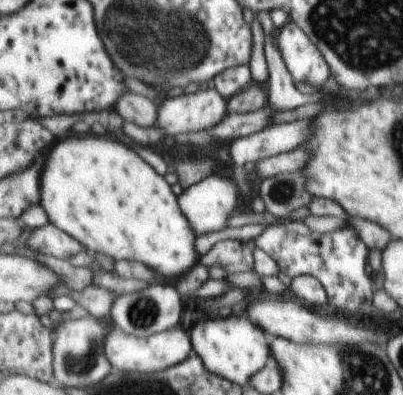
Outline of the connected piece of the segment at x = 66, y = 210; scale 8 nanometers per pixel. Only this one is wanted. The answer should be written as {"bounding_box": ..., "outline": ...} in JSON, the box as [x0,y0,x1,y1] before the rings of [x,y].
{"bounding_box":[40,134,202,282],"outline":[[[95,134],[95,136],[83,136],[83,138],[69,138],[69,140],[63,140],[61,144],[57,144],[51,150],[49,158],[47,158],[47,164],[45,164],[45,170],[43,170],[43,178],[41,178],[40,205],[47,212],[50,222],[79,240],[87,252],[99,252],[113,258],[115,261],[132,259],[137,262],[143,262],[143,264],[147,264],[149,268],[153,268],[157,272],[158,281],[169,282],[177,280],[180,274],[187,274],[189,270],[193,270],[197,266],[197,262],[202,258],[201,254],[197,252],[197,246],[195,246],[198,237],[197,232],[195,232],[194,228],[191,228],[190,220],[187,220],[187,215],[183,212],[182,205],[179,204],[179,197],[173,192],[173,188],[170,185],[171,180],[172,178],[168,175],[159,174],[135,150],[131,150],[129,146],[121,142],[110,140],[107,136],[101,138],[101,136]]]}

